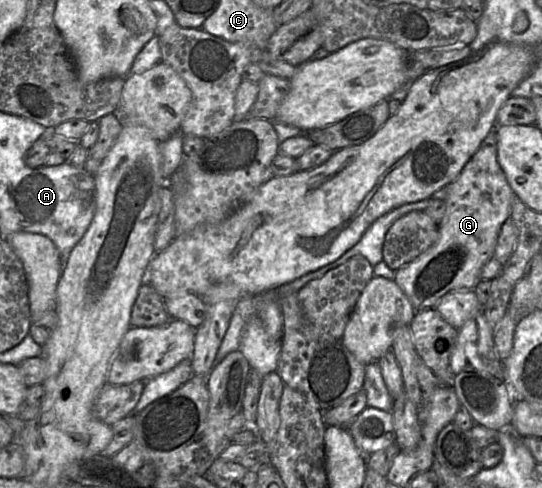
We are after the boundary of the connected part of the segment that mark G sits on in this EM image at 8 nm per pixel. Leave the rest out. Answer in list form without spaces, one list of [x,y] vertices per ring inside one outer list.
[[[496,127],[482,141],[459,176],[447,188],[446,211],[437,241],[416,259],[396,270],[395,282],[415,311],[435,308],[439,299],[456,289],[474,289],[483,266],[493,258],[504,222],[510,218],[515,193],[497,159]]]

